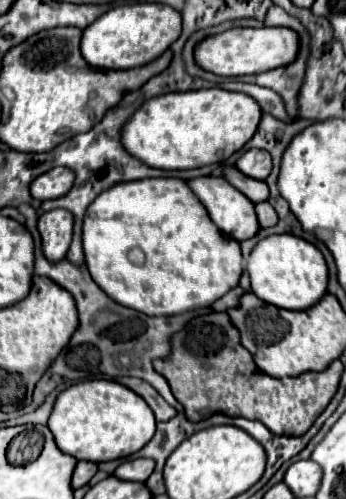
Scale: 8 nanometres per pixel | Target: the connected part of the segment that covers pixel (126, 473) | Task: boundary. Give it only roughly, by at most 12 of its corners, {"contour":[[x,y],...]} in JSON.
{"contour":[[134,458],[114,472],[120,480],[146,482],[154,470],[148,458]]}

